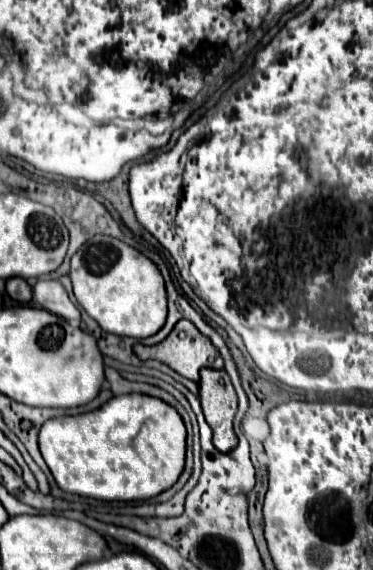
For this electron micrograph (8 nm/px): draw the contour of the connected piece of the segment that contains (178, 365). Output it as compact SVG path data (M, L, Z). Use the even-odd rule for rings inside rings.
M179 320L175 324L175 328L171 330L171 334L163 342L159 342L155 346L135 344L133 350L135 350L139 360L159 360L159 362L167 364L169 368L173 368L175 372L179 372L181 376L185 376L193 382L199 382L199 370L209 366L209 356L211 356L211 366L213 368L223 368L223 358L221 358L221 354L217 354L217 348L189 320Z

